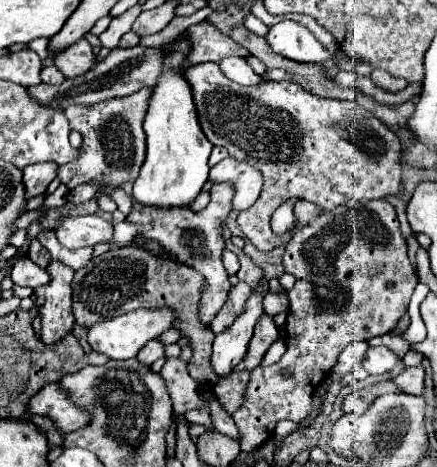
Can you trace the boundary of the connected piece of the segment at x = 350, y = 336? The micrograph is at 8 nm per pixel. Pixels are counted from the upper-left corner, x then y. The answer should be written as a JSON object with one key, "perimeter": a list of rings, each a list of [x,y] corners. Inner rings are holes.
{"perimeter":[[[372,199],[368,203],[348,203],[348,205],[342,205],[342,207],[336,207],[332,211],[322,211],[318,205],[314,203],[308,203],[308,201],[296,201],[294,203],[294,217],[296,217],[296,227],[292,229],[292,237],[288,239],[286,243],[286,251],[284,251],[284,269],[286,273],[292,273],[296,277],[296,283],[294,287],[288,291],[288,297],[290,297],[290,309],[288,309],[288,317],[286,317],[286,353],[282,355],[282,359],[270,367],[256,367],[252,371],[252,377],[250,377],[250,385],[248,385],[248,391],[246,391],[246,397],[244,397],[244,403],[242,407],[232,415],[234,417],[234,423],[236,427],[240,429],[242,433],[242,439],[240,439],[240,447],[242,451],[252,451],[252,449],[258,449],[260,445],[264,445],[264,441],[268,441],[274,433],[274,427],[278,421],[282,419],[290,419],[294,423],[300,423],[302,419],[308,417],[308,413],[312,411],[312,393],[324,383],[324,379],[328,377],[328,373],[334,369],[336,361],[338,361],[338,355],[346,349],[348,343],[352,341],[368,341],[372,337],[378,337],[378,335],[386,335],[388,331],[392,331],[402,313],[406,311],[408,307],[408,301],[410,301],[410,295],[414,293],[414,287],[418,283],[416,275],[414,275],[414,269],[410,265],[410,259],[408,259],[408,253],[406,253],[406,243],[402,239],[402,233],[400,233],[400,223],[398,223],[398,215],[396,215],[396,209],[384,201],[384,199]],[[282,371],[288,371],[288,375],[282,375]]]}

